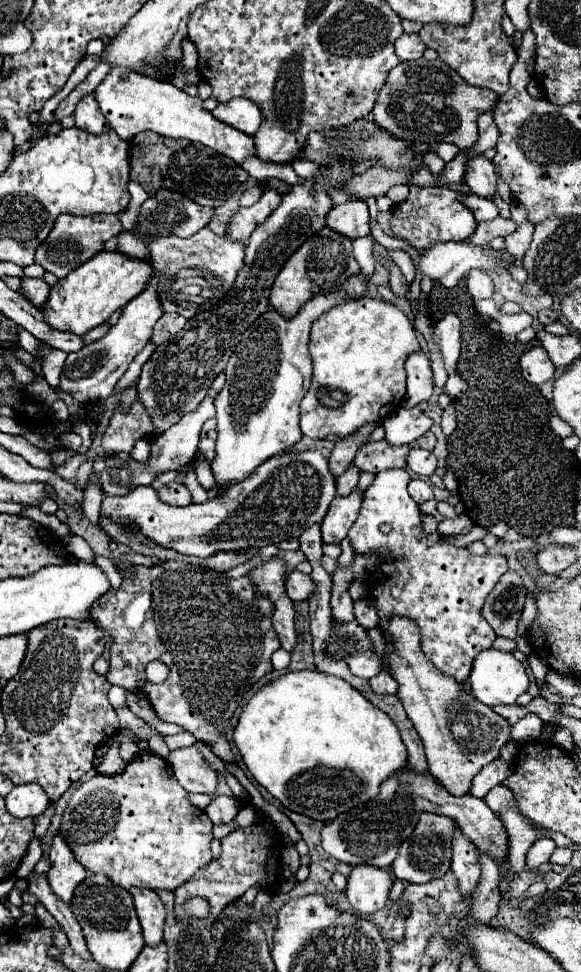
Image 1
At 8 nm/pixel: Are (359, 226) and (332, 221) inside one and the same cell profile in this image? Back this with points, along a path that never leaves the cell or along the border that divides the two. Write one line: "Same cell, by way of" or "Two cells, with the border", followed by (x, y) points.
Same cell, by way of (359, 216), (350, 214)

